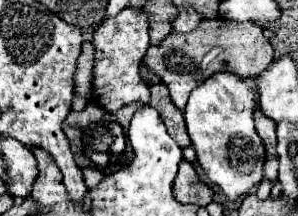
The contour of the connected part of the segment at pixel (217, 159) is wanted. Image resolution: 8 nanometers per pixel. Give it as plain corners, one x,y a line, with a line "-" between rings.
217,72
191,92
185,106
185,124
197,152
197,162
229,200
237,200
263,180
265,146
253,122
253,104
257,98
255,84
257,78
239,80
235,74

